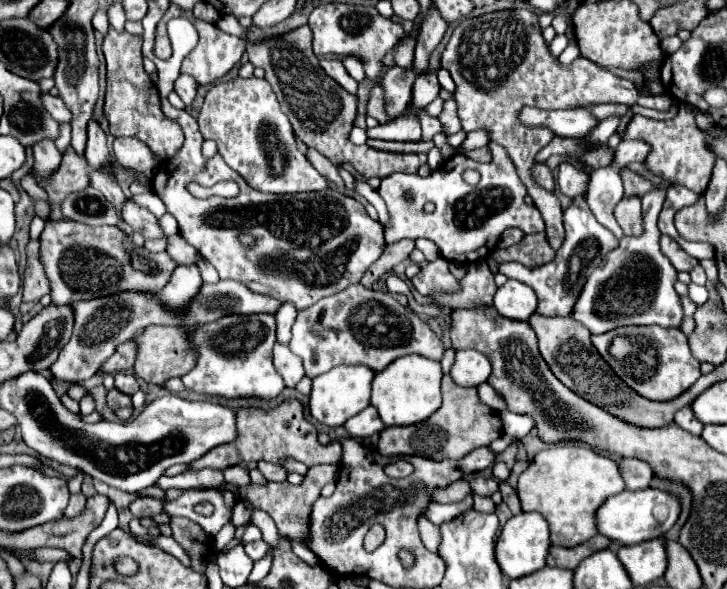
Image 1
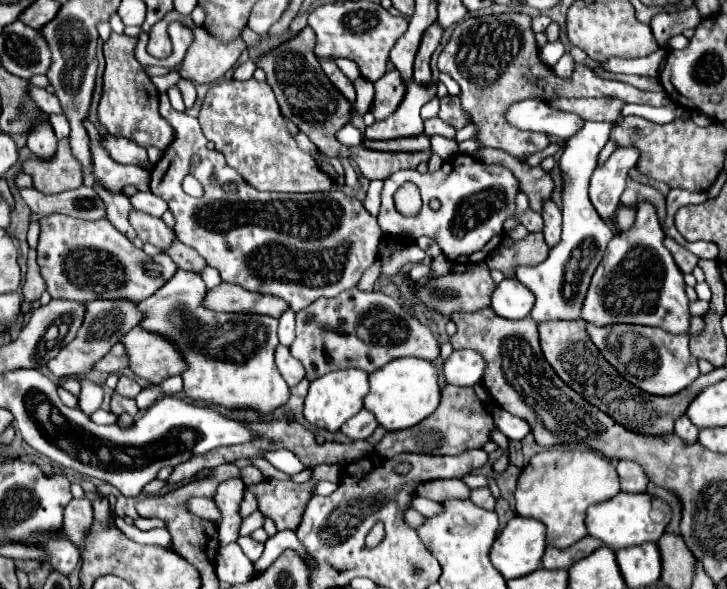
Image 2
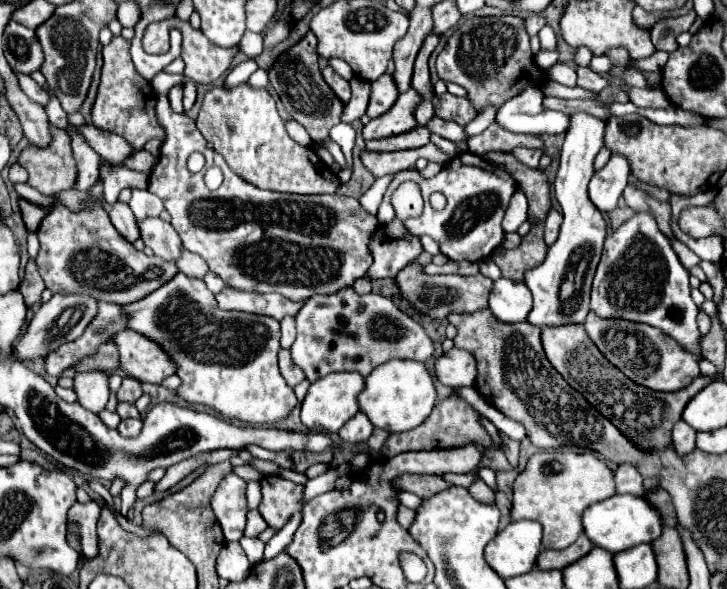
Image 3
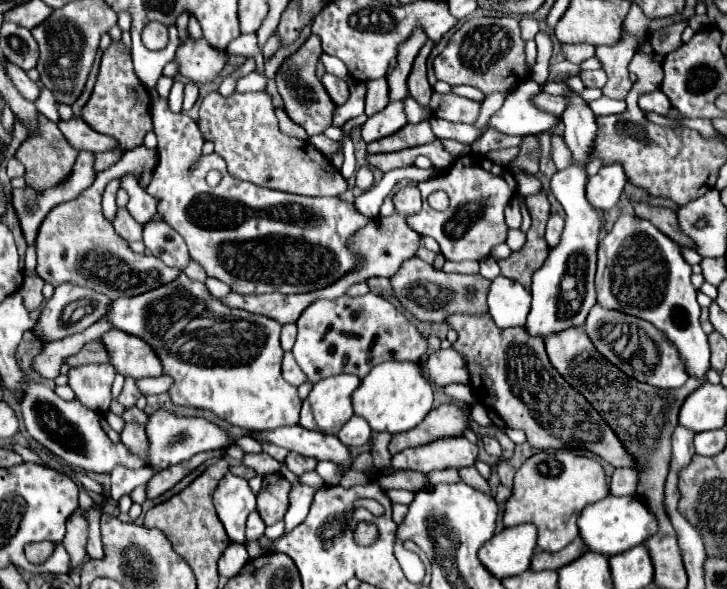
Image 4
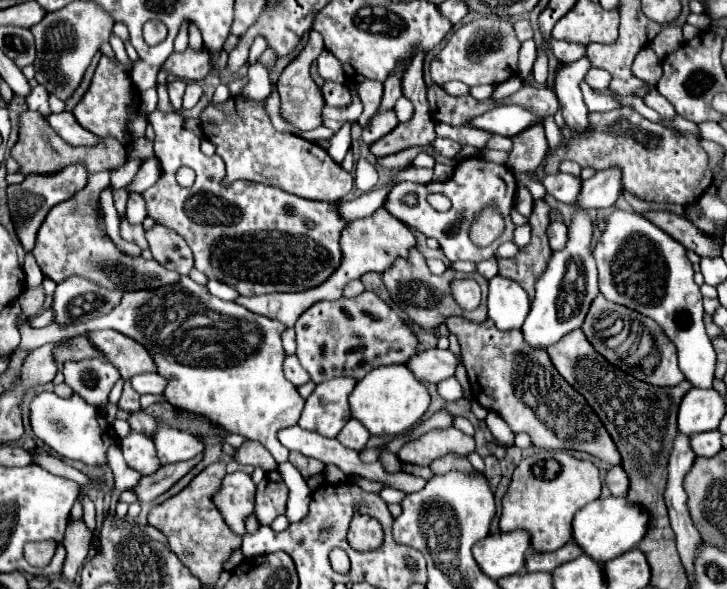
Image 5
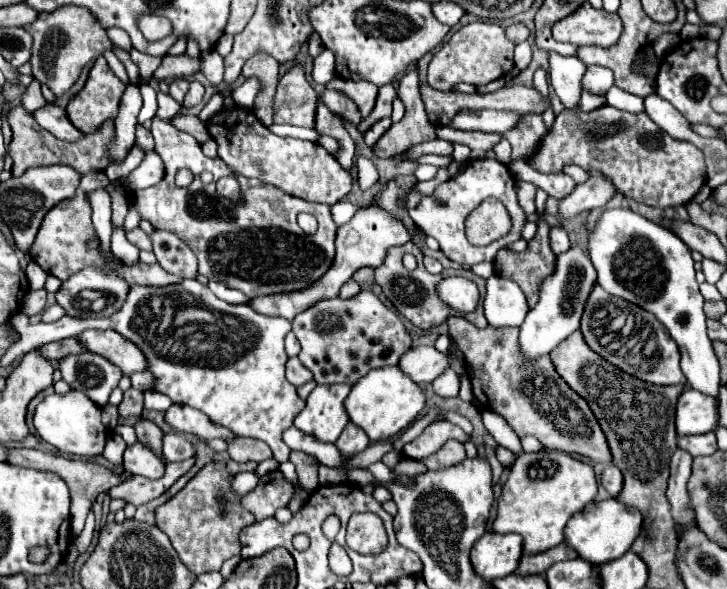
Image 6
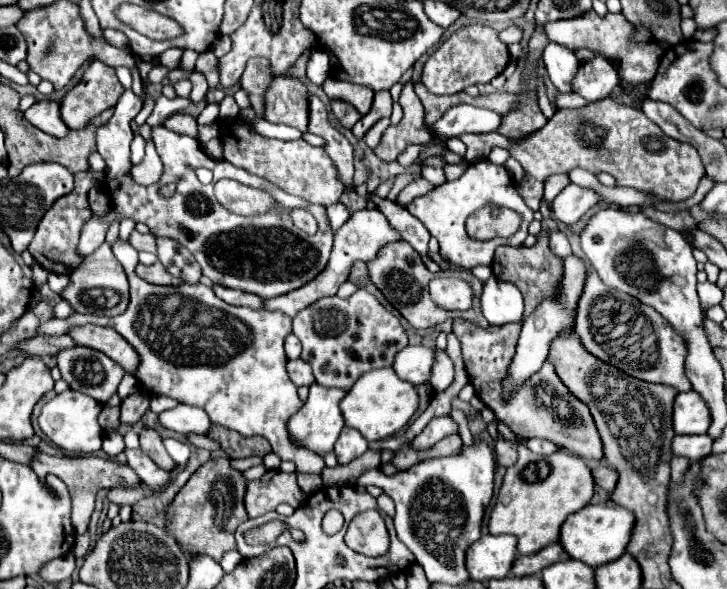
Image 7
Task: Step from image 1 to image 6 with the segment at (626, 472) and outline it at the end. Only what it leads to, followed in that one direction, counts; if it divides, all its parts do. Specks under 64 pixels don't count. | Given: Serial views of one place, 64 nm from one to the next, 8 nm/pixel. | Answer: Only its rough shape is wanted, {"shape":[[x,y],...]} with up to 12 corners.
{"shape":[[610,464],[602,472],[602,486],[618,496],[624,484],[622,472]]}

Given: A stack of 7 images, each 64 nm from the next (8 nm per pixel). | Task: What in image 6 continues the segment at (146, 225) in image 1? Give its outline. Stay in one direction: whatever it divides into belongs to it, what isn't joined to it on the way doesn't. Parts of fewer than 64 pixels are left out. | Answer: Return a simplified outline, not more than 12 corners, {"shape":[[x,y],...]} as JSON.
{"shape":[[174,232],[150,234],[156,260],[168,272],[194,278],[196,256]]}

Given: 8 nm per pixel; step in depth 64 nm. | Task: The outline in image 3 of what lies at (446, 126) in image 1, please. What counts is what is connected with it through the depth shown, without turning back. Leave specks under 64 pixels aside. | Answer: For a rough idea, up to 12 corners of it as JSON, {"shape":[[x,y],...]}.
{"shape":[[434,96],[436,116],[466,126],[476,110],[466,98]]}

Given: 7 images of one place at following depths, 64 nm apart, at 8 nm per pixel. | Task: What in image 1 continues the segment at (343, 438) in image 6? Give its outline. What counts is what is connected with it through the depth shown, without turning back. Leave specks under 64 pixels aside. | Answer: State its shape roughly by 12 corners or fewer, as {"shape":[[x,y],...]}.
{"shape":[[368,406],[344,424],[352,438],[368,438],[386,426]]}

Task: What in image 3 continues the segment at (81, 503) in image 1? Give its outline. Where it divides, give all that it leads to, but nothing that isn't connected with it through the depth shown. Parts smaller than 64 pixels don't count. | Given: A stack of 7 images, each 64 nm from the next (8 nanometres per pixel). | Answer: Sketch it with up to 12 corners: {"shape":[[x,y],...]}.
{"shape":[[76,502],[68,524],[76,524],[82,556],[98,554],[100,506]]}

